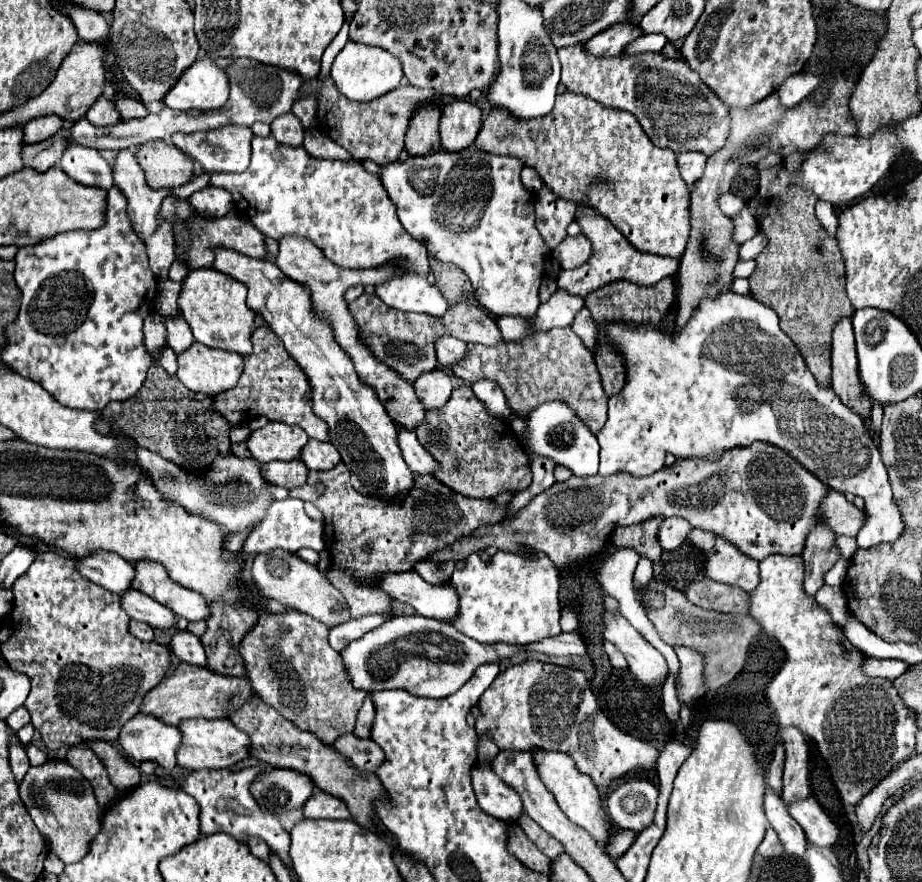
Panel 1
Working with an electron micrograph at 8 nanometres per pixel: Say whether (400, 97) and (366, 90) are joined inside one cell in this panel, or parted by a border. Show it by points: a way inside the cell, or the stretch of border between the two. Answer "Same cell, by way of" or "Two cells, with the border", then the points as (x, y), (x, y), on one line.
Two cells, with the border (349, 99), (356, 103), (367, 103), (371, 100), (379, 99), (379, 96), (387, 95), (387, 92), (391, 92), (391, 90), (398, 88), (405, 82)

